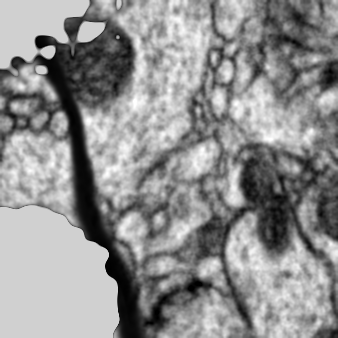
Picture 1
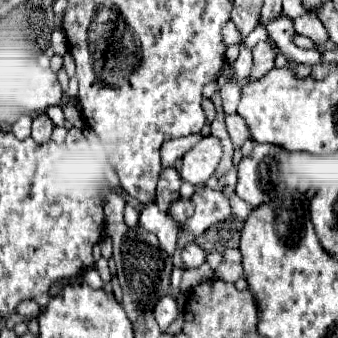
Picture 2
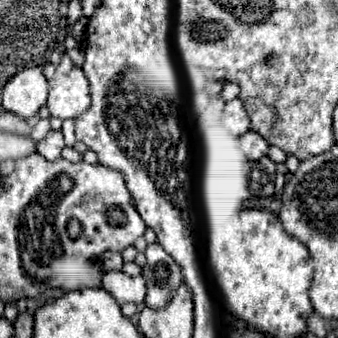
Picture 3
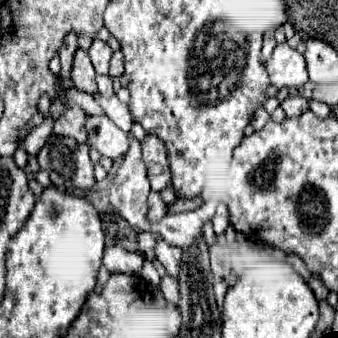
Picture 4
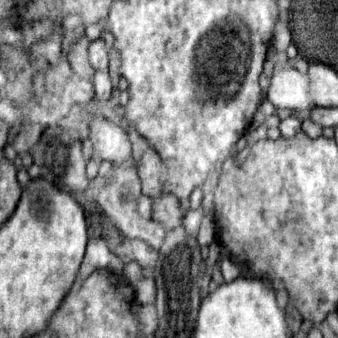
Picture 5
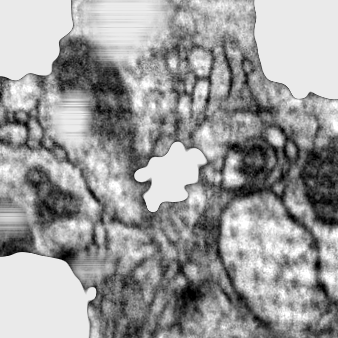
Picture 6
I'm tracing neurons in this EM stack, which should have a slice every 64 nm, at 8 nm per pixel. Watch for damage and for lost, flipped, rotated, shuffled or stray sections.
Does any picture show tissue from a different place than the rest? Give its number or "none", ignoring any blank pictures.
none

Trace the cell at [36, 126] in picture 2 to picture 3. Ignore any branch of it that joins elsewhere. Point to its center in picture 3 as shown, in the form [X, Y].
[51, 147]

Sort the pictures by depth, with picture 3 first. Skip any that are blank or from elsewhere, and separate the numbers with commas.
3, 6, 4, 5, 1, 2

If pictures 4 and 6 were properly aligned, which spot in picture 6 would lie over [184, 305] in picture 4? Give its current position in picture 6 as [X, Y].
[145, 318]

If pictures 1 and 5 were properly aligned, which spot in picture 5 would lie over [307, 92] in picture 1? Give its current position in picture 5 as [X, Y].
[12, 70]

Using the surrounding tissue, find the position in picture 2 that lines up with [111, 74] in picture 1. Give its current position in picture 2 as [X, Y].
[125, 70]

